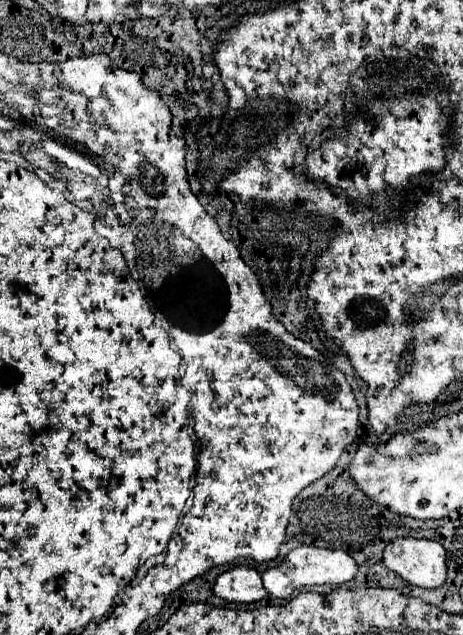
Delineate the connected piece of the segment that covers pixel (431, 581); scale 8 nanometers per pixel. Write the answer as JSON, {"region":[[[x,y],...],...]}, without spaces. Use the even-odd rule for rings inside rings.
{"region":[[[396,538],[386,546],[382,562],[420,588],[440,588],[446,582],[446,550],[438,540]]]}

